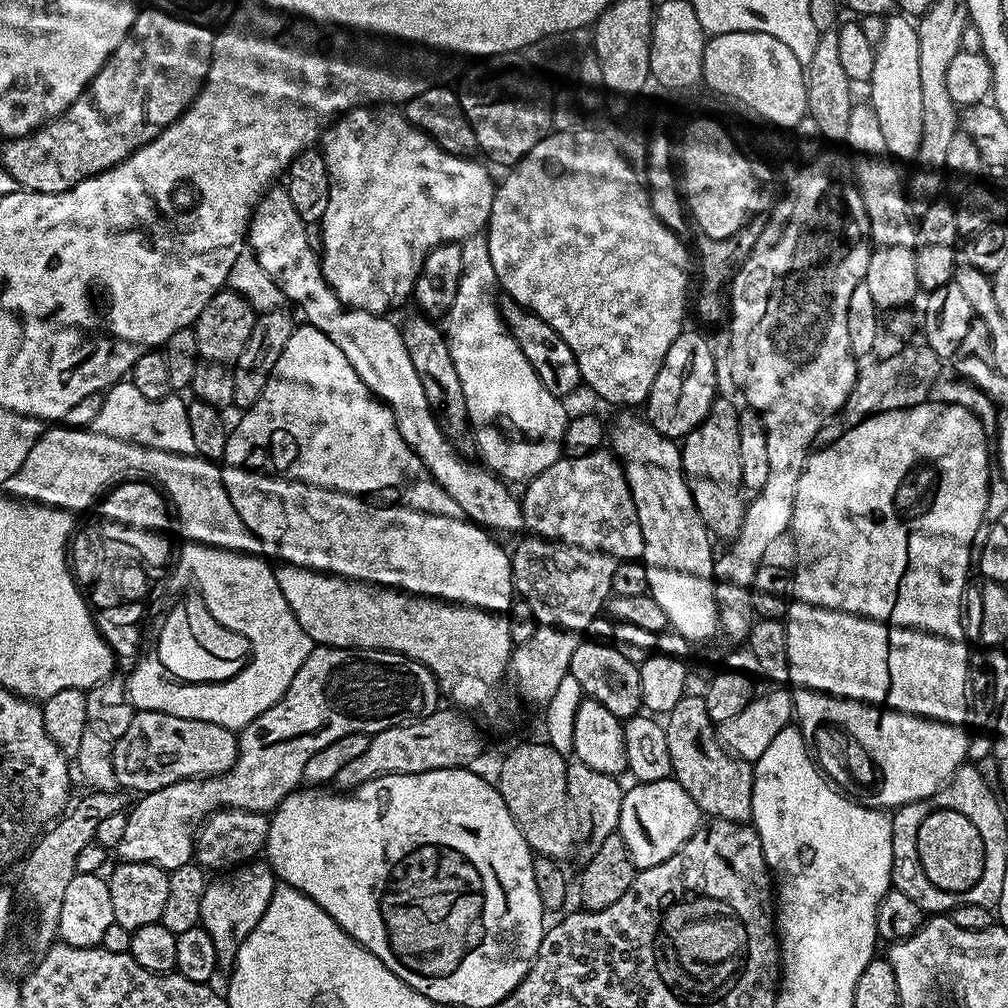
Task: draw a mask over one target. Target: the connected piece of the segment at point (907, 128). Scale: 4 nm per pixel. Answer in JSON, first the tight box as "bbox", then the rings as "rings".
{"bbox":[870,14,922,162],"rings":[[[892,14],[884,21],[881,41],[875,46],[870,103],[874,114],[878,114],[878,126],[882,130],[882,138],[886,138],[888,156],[897,161],[912,162],[922,142],[922,78],[918,75],[916,24],[908,20],[911,19],[907,15]]]}

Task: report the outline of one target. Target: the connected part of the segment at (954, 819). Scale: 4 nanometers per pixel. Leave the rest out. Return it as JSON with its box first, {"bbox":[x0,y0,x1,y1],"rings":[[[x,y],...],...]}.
{"bbox":[918,812,988,896],"rings":[[[927,812],[922,818],[922,830],[918,842],[918,870],[920,870],[920,882],[936,884],[940,888],[948,890],[962,890],[962,896],[976,894],[978,884],[982,882],[982,876],[986,872],[988,864],[988,846],[980,838],[978,830],[974,828],[970,816],[958,816],[952,812]]]}

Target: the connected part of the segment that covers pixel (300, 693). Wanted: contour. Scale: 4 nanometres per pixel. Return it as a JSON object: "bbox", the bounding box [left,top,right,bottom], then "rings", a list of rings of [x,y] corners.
{"bbox":[115,647,442,870],"rings":[[[313,647],[302,662],[298,674],[270,710],[263,712],[254,722],[239,729],[240,749],[234,766],[222,776],[205,776],[203,779],[179,780],[157,792],[146,792],[140,800],[131,805],[126,822],[124,840],[118,842],[115,855],[124,862],[146,862],[159,868],[171,870],[181,868],[194,860],[194,833],[198,825],[207,820],[213,812],[225,808],[238,808],[242,812],[271,814],[292,792],[297,791],[304,775],[306,762],[314,758],[318,750],[326,750],[330,742],[346,738],[346,734],[362,732],[375,734],[392,727],[393,724],[411,722],[421,716],[430,716],[437,711],[436,699],[442,693],[436,677],[425,664],[407,658],[388,658],[383,648],[330,648]]]}

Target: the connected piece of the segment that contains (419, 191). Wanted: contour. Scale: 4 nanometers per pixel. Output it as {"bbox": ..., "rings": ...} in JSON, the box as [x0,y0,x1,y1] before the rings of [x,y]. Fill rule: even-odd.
{"bbox":[318,106,497,314],"rings":[[[361,106],[352,109],[351,112],[344,113],[325,131],[322,137],[322,151],[326,170],[328,171],[328,181],[330,182],[330,194],[326,202],[326,214],[320,219],[318,231],[324,239],[324,252],[320,256],[320,266],[324,274],[324,280],[336,291],[336,296],[345,306],[357,308],[366,312],[377,314],[391,313],[391,308],[396,308],[405,299],[412,295],[412,285],[415,284],[418,274],[422,270],[422,262],[426,254],[430,254],[432,248],[440,244],[450,244],[453,242],[468,242],[485,231],[488,227],[488,219],[492,213],[492,203],[496,197],[497,185],[492,184],[492,176],[476,161],[476,158],[465,158],[455,156],[446,150],[442,150],[431,140],[427,134],[408,123],[403,115],[396,110],[385,110],[380,106]]]}

